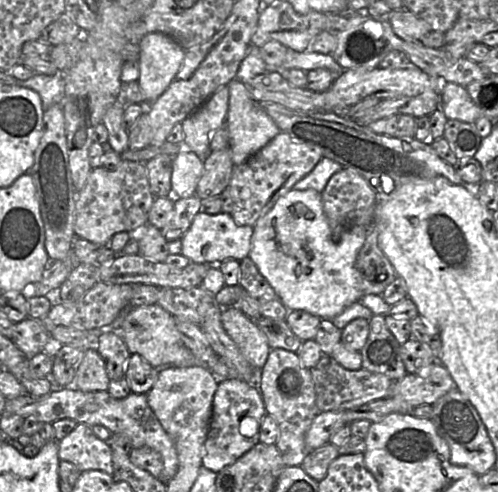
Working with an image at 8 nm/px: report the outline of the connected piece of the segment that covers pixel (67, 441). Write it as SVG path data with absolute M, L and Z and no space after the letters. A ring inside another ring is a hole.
M77 423L76 427L58 441L58 456L80 471L99 470L113 475L112 448L98 438L91 426Z

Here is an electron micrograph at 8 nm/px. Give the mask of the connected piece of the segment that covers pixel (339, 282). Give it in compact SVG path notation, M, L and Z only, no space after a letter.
M293 188L257 220L251 238L249 257L289 311L301 310L321 319L331 320L364 295L357 280L355 262L366 241L369 228L352 226L341 231L338 237L324 213L322 193L315 189Z

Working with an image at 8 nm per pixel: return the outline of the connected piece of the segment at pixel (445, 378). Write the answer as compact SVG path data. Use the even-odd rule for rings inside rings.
M438 361L422 373L407 373L404 378L393 381L390 397L402 399L411 407L432 405L455 388L456 384L448 370Z

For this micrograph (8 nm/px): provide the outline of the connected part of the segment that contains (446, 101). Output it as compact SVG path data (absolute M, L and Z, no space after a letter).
M453 82L442 83L440 108L447 119L475 123L478 118L482 117L466 88Z

